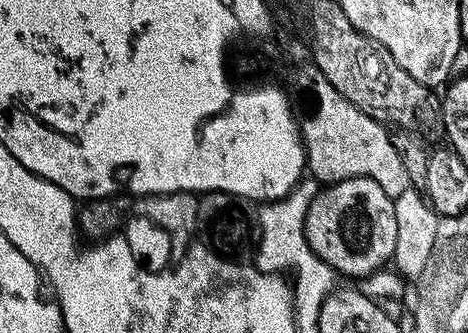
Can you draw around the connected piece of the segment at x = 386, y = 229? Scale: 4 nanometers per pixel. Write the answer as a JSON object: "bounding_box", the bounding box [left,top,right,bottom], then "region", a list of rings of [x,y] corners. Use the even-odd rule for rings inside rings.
{"bounding_box":[305,178,395,280],"region":[[[348,178],[342,182],[326,185],[315,196],[305,217],[305,236],[307,244],[338,275],[350,274],[353,278],[364,280],[377,273],[392,259],[395,252],[395,200],[375,184],[370,178]]]}

